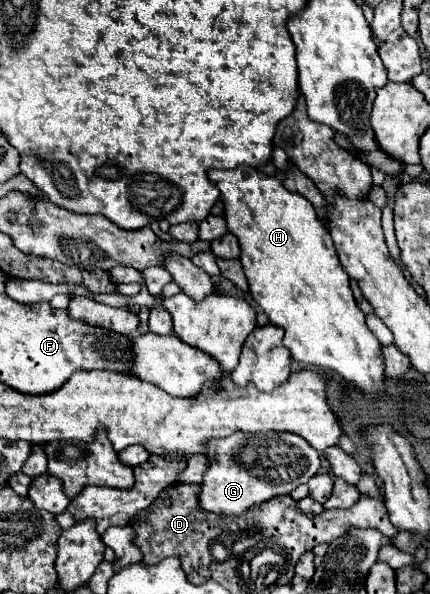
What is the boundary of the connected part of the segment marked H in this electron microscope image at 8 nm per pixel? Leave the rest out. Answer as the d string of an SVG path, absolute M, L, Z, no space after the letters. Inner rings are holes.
M238 166L234 170L208 170L210 182L220 190L224 202L224 220L228 232L240 242L240 262L246 272L250 294L258 306L268 314L274 326L284 328L284 346L292 358L314 368L336 370L346 384L364 392L384 394L384 360L380 358L380 342L366 326L366 316L356 306L350 278L342 270L332 238L326 226L318 220L316 210L304 196L288 192L276 176L258 172L252 166Z

